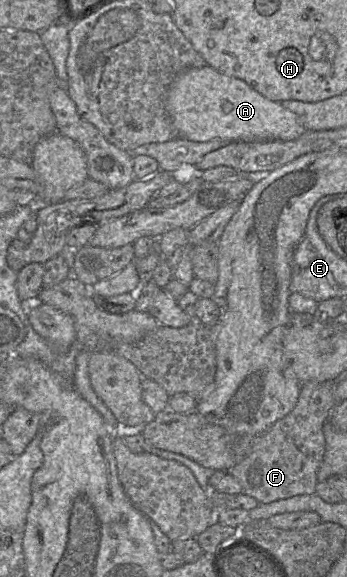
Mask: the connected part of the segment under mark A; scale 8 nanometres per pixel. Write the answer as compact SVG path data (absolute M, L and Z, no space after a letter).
M209 65L181 72L167 93L166 109L179 133L191 141L222 138L232 141L298 138L306 129L298 116L253 89L245 81L220 73Z

